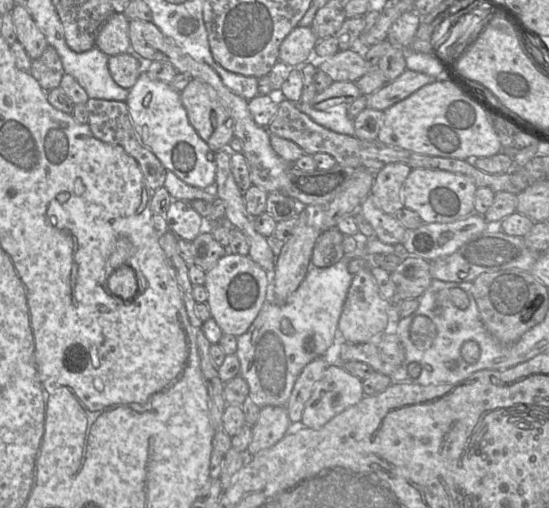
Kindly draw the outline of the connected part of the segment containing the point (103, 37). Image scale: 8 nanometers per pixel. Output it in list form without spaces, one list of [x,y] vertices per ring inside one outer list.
[[[112,13],[101,26],[95,40],[95,46],[108,56],[132,52],[129,21],[124,13]]]

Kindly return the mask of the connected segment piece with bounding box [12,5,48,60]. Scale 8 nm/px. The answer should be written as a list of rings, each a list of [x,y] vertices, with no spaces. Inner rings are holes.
[[[15,5],[12,10],[12,16],[17,41],[21,43],[32,60],[39,58],[48,46],[46,37],[23,6]]]

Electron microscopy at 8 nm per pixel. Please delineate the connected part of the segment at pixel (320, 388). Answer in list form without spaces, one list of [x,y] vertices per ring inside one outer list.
[[[331,362],[305,405],[302,424],[320,429],[333,417],[357,404],[364,397],[362,381],[346,371],[341,363]]]

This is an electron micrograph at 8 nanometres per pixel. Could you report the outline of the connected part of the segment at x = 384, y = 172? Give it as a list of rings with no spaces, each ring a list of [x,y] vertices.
[[[391,163],[375,173],[370,195],[383,212],[394,216],[404,207],[402,188],[411,170],[404,163]]]

